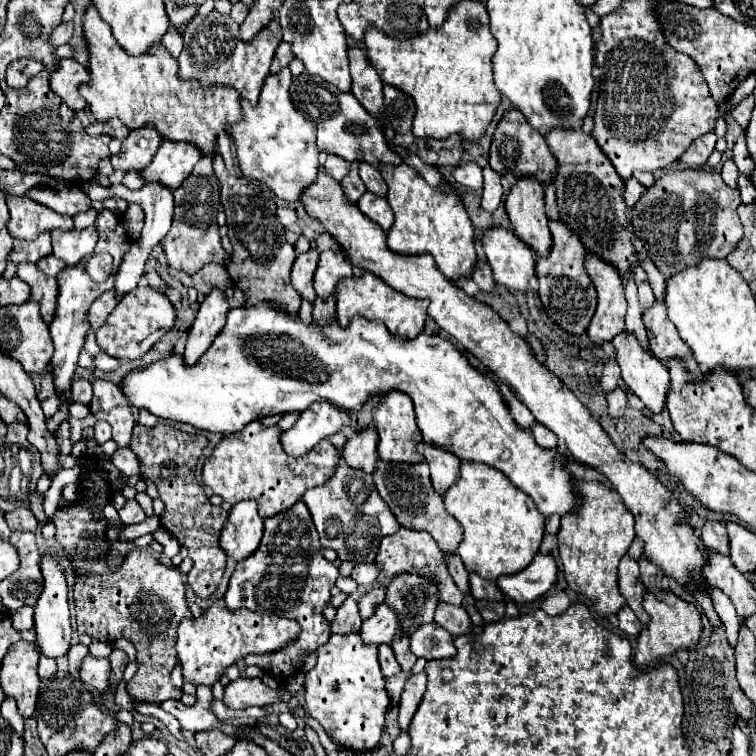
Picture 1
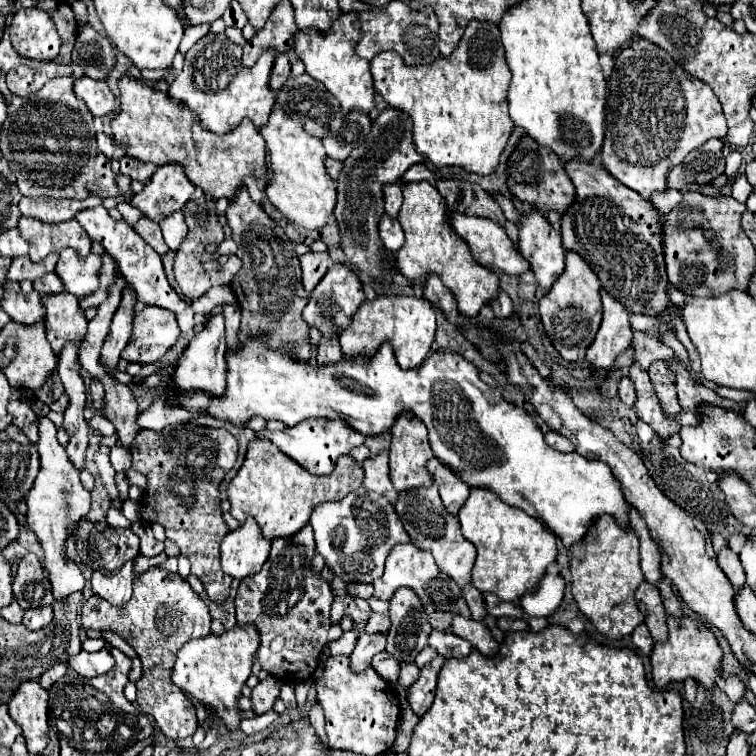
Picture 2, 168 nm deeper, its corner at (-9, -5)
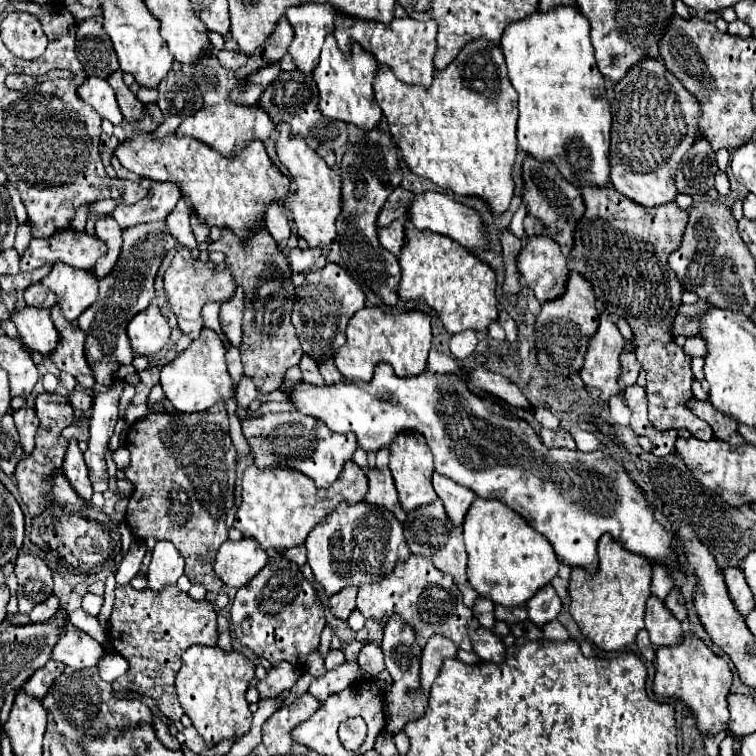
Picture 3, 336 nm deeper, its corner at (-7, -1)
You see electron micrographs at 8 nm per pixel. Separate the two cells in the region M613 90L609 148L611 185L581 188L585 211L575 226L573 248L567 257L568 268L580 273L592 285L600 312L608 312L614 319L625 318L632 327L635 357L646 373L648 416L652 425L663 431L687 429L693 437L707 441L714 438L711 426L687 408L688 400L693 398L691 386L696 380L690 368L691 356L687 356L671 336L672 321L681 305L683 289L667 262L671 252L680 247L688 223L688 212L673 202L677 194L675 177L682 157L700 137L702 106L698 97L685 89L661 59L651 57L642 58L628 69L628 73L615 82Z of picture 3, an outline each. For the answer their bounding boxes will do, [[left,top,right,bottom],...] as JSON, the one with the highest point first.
[[610,58,702,207],[567,185,714,441]]

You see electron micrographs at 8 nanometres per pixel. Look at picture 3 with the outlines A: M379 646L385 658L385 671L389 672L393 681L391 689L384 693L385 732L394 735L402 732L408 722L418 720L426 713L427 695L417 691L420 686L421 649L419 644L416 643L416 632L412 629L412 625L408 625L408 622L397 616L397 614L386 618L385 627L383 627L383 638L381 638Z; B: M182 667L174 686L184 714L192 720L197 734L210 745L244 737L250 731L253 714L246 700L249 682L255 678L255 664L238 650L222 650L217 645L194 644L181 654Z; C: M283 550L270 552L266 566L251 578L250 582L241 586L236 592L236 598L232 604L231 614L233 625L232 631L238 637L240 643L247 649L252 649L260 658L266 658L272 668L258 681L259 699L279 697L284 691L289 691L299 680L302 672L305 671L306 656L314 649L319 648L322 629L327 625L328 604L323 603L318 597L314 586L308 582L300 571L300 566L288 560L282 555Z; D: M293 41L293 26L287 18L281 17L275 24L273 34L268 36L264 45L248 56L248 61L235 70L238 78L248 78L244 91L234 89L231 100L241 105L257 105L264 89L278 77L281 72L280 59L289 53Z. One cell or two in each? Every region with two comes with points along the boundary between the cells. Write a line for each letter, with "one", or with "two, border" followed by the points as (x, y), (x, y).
A: one
B: one
C: two, border (272, 667), (281, 661), (287, 661), (293, 667), (302, 671)
D: two, border (278, 61), (275, 60), (257, 68), (248, 78)

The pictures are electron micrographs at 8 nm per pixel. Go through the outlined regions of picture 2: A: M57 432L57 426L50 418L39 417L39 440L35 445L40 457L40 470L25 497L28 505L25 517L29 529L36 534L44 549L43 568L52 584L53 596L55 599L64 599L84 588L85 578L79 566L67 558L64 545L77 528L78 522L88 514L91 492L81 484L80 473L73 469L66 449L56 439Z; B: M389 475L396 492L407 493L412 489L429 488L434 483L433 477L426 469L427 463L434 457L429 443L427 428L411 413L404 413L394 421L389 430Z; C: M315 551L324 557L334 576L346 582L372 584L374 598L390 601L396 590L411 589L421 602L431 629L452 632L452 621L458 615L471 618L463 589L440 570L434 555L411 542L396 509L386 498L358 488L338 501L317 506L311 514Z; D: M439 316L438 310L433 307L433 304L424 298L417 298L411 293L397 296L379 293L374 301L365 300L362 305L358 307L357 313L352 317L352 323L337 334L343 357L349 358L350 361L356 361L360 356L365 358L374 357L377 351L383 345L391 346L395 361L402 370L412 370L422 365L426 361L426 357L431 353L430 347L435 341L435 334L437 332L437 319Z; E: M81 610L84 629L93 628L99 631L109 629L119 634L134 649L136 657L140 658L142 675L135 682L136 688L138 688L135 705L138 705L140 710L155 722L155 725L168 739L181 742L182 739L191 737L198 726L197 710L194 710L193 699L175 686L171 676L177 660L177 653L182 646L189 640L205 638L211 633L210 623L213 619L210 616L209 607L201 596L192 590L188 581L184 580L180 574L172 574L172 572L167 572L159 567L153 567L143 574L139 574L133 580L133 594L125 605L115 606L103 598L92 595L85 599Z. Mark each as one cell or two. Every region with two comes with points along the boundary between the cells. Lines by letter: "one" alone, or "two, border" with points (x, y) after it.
A: one
B: one
C: two, border (410, 541), (397, 544), (389, 552), (385, 558), (384, 569), (381, 575), (370, 583)
D: one
E: one

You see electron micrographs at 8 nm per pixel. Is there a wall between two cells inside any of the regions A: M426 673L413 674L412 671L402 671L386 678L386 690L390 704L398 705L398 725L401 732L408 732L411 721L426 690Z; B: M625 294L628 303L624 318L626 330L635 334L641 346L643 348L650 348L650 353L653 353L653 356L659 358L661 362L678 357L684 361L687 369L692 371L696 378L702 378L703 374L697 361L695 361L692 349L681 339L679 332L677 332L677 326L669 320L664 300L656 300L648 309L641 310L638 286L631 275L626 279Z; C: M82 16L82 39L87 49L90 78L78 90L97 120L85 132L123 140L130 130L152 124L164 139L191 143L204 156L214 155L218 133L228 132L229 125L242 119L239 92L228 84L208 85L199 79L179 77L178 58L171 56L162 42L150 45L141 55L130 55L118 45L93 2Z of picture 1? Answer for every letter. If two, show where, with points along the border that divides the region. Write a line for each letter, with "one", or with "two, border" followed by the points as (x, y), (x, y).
A: two, border (414, 674), (404, 685), (398, 704)
B: two, border (642, 310), (641, 319), (649, 347)
C: two, border (97, 121), (115, 117), (129, 130)

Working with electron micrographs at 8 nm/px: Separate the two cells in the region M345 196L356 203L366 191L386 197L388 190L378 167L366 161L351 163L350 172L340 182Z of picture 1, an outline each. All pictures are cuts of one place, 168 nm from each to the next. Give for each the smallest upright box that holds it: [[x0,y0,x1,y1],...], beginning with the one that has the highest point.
[[340,162,366,203],[359,161,388,197]]

